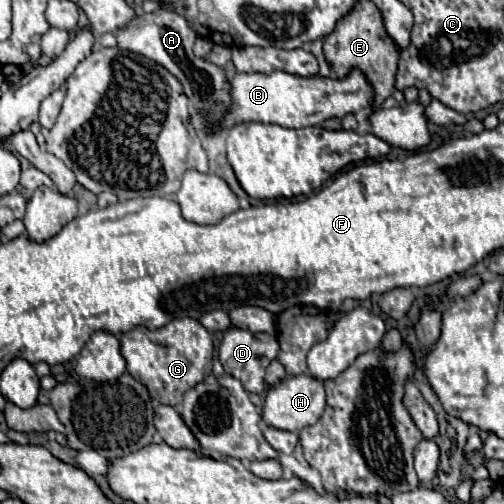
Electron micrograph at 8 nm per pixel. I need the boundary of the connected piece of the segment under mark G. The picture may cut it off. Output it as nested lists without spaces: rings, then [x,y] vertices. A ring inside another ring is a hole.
[[[179,318],[155,332],[141,326],[121,334],[121,354],[127,362],[127,372],[147,386],[155,402],[179,406],[183,394],[211,374],[213,340],[197,320]]]

